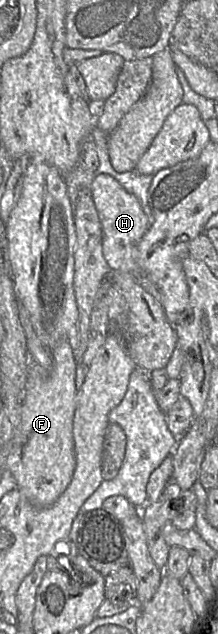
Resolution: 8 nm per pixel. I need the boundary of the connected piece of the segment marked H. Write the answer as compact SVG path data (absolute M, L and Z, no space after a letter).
M106 174L94 176L90 191L102 226L103 256L110 269L112 272L133 275L146 292L158 301L162 301L162 295L158 287L139 270L137 264L138 245L149 229L149 221L138 199L127 192L113 177Z

